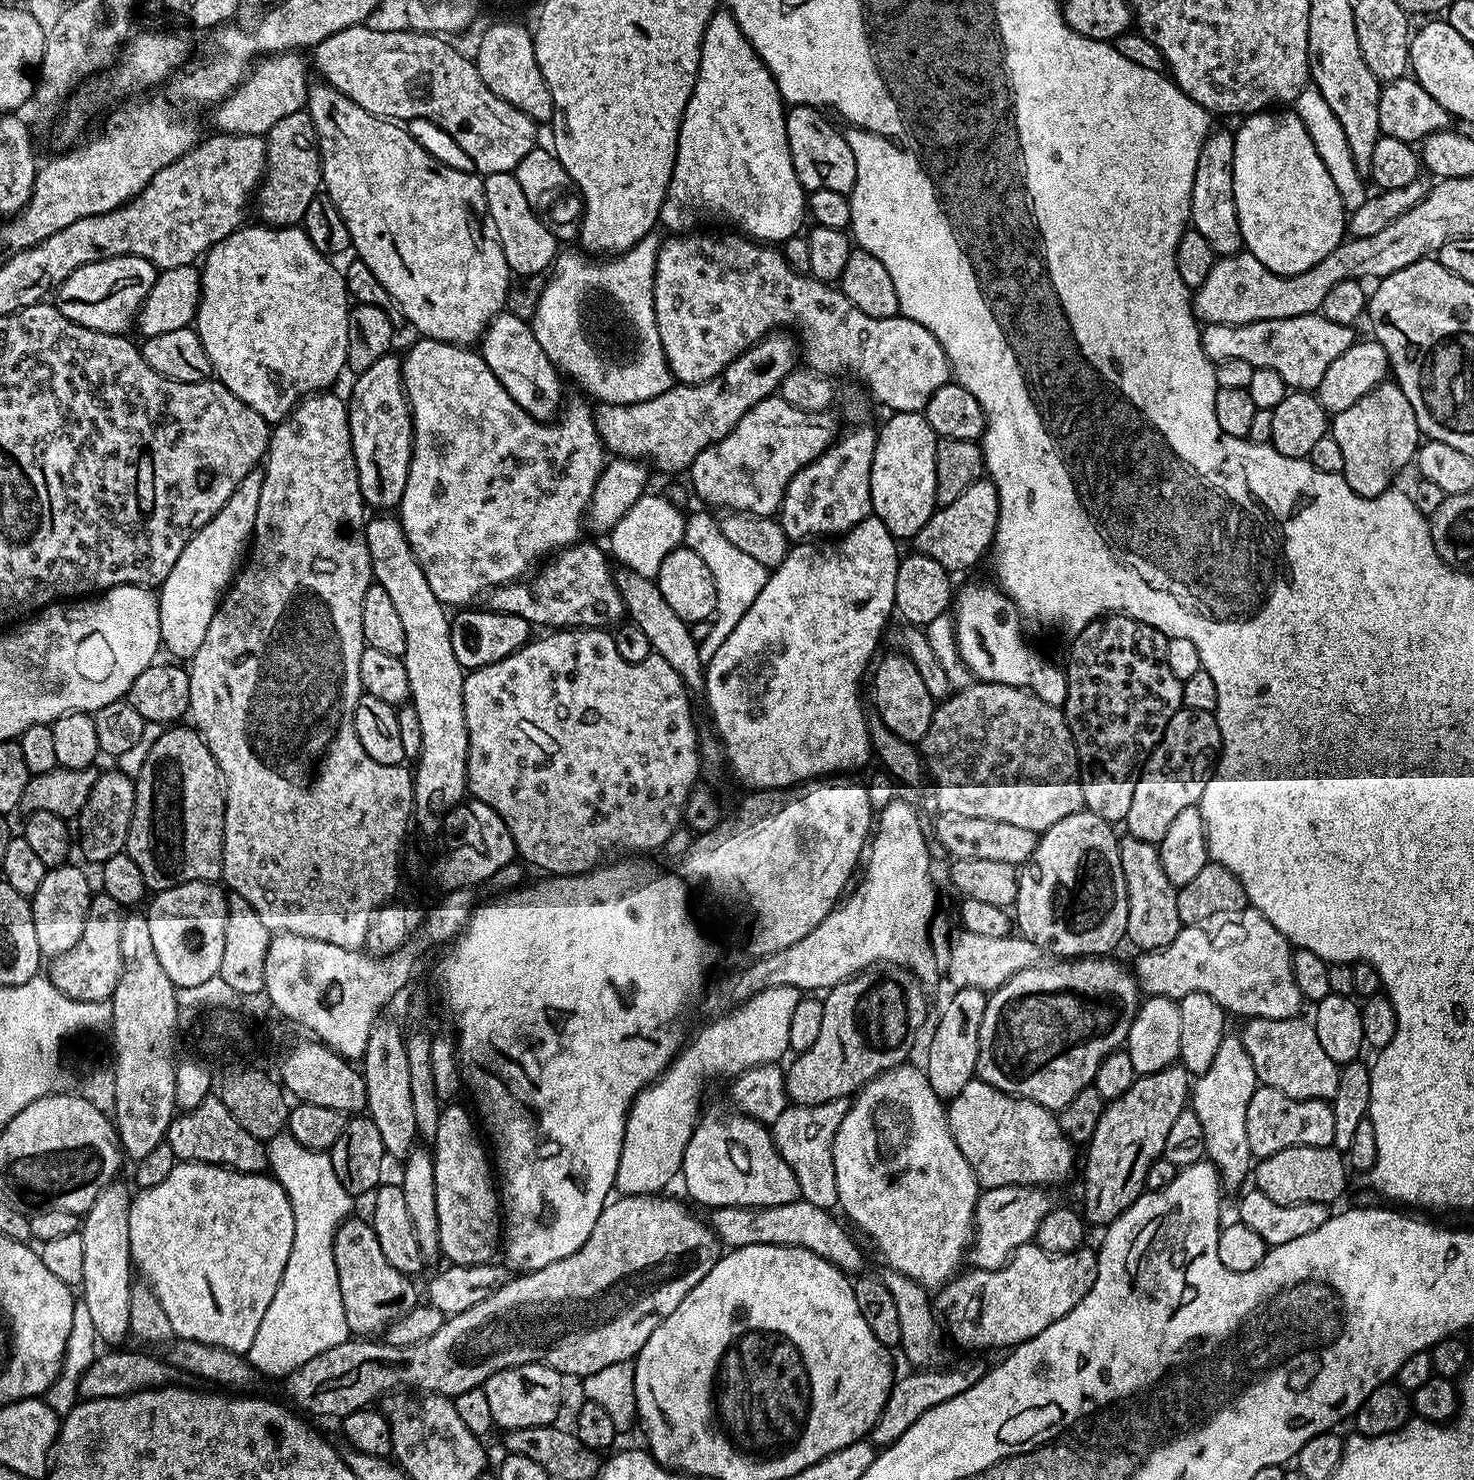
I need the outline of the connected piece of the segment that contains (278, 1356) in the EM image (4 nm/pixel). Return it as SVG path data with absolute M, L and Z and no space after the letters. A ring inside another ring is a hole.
M287 1134L267 1141L266 1147L271 1175L282 1186L282 1190L286 1190L290 1206L294 1210L294 1246L286 1262L282 1282L274 1294L274 1302L270 1302L270 1310L266 1310L266 1318L262 1318L258 1334L254 1334L254 1342L246 1359L261 1377L283 1378L310 1362L310 1358L322 1354L322 1350L330 1350L349 1339L348 1323L342 1306L342 1290L338 1290L338 1270L334 1266L334 1234L342 1221L353 1215L354 1197L342 1186L342 1182L338 1182L338 1174L334 1174L332 1158L328 1152L310 1150Z

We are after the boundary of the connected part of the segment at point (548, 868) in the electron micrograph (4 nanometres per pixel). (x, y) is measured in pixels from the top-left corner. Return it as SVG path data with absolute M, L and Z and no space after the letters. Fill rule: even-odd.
M577 628L556 630L544 635L548 636L541 640L533 639L513 656L502 658L490 666L473 668L465 675L462 698L468 731L468 792L471 799L486 802L486 806L490 806L490 810L494 810L494 814L506 822L506 830L510 830L514 838L519 859L529 860L544 874L581 876L584 872L591 872L605 859L603 856L615 848L646 852L652 852L655 848L663 849L672 833L681 827L684 807L697 787L696 775L702 772L698 731L692 721L692 704L688 701L689 689L685 688L682 678L674 666L666 662L666 658L653 654L646 658L646 662L626 662L626 658L621 658L614 646L611 631Z

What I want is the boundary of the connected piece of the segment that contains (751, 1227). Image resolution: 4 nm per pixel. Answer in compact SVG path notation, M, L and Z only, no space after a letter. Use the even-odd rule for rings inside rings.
M801 1198L769 1208L714 1208L710 1215L712 1231L720 1239L721 1245L729 1249L755 1244L805 1248L826 1258L845 1274L856 1274L863 1269L860 1267L864 1264L864 1256L856 1249L855 1242L844 1233L843 1226L832 1217L833 1213L829 1209L814 1206L814 1202L806 1202Z

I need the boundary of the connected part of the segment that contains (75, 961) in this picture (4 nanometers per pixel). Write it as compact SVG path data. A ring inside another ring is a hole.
M103 892L93 895L88 907L87 922L83 926L78 942L53 957L46 975L49 984L58 987L62 994L74 998L77 1003L88 1004L94 1001L109 1001L117 989L122 972L121 922L124 917L122 905Z

